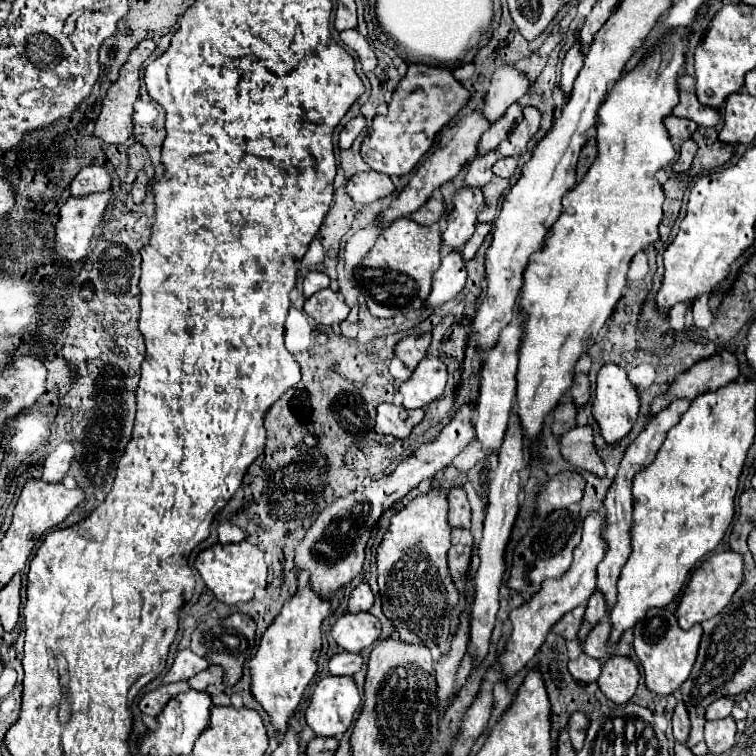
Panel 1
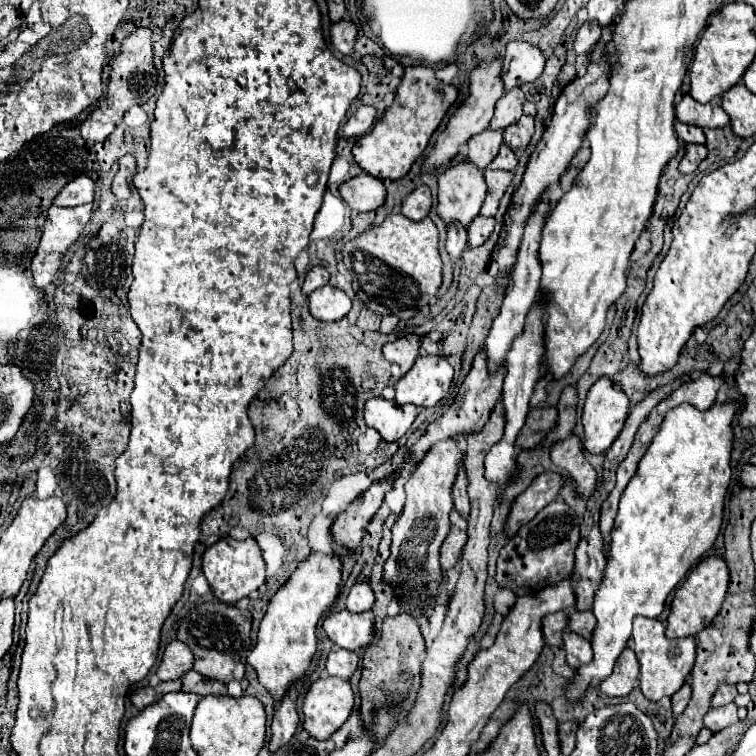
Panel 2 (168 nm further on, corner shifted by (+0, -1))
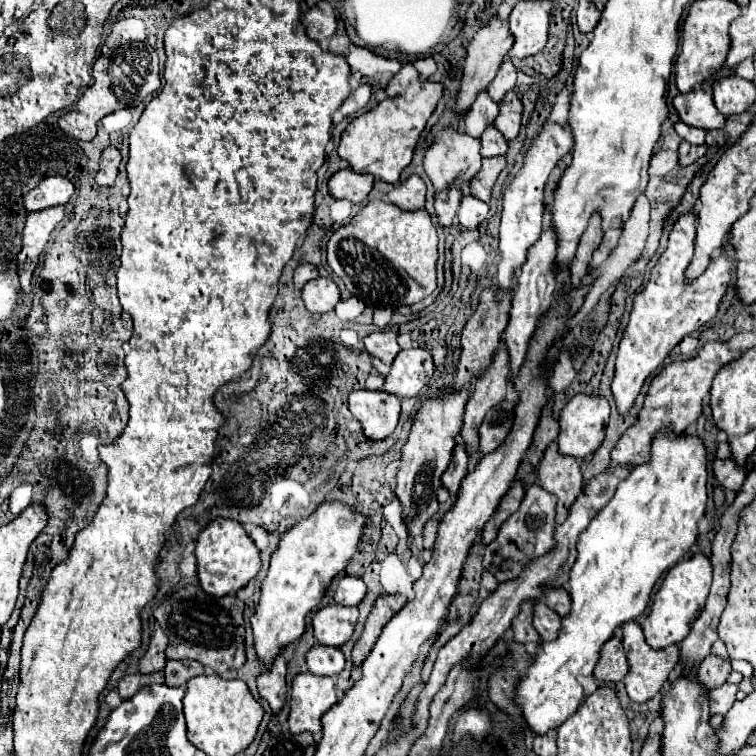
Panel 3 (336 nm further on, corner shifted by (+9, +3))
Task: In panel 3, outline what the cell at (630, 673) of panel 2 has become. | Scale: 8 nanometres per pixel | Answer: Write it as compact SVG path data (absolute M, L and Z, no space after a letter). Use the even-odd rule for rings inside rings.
M612 636L602 650L600 660L594 668L594 678L600 682L620 682L628 672L628 660L622 650L622 640L618 636Z

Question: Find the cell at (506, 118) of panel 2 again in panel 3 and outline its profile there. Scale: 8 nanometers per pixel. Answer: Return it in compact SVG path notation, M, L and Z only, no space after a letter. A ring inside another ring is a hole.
M504 60L504 64L500 66L500 72L488 84L488 94L492 96L494 102L502 102L504 94L510 92L514 88L514 84L516 84L516 68L514 68L512 60Z

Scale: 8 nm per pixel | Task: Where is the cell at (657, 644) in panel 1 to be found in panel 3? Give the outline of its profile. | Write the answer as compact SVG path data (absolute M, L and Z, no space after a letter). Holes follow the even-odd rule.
M626 622L622 630L624 630L622 644L624 644L624 652L626 652L626 658L628 658L628 666L630 666L628 674L624 676L626 694L634 702L646 702L646 700L654 698L660 692L660 688L664 688L664 684L668 682L674 666L680 660L680 652L678 652L678 646L676 644L674 646L668 646L664 650L652 650L648 644L644 644L642 628L636 622Z

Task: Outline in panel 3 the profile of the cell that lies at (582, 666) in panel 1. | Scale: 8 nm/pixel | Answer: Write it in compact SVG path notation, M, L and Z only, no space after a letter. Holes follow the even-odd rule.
M540 598L534 600L534 628L542 640L556 640L560 630L560 616L552 612Z

